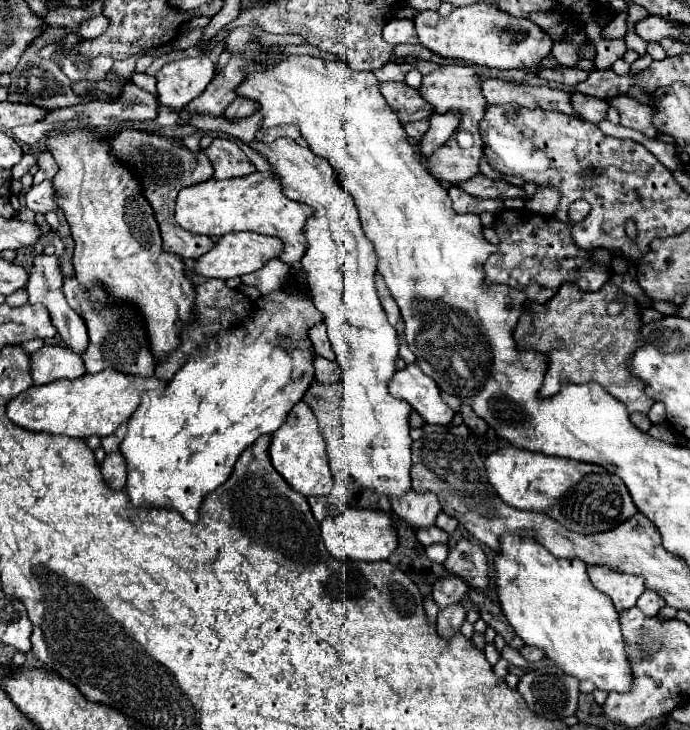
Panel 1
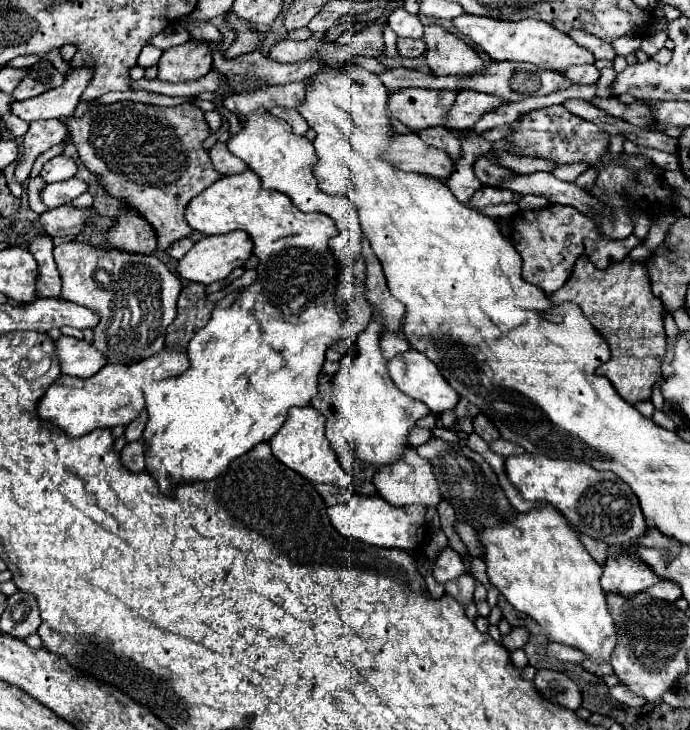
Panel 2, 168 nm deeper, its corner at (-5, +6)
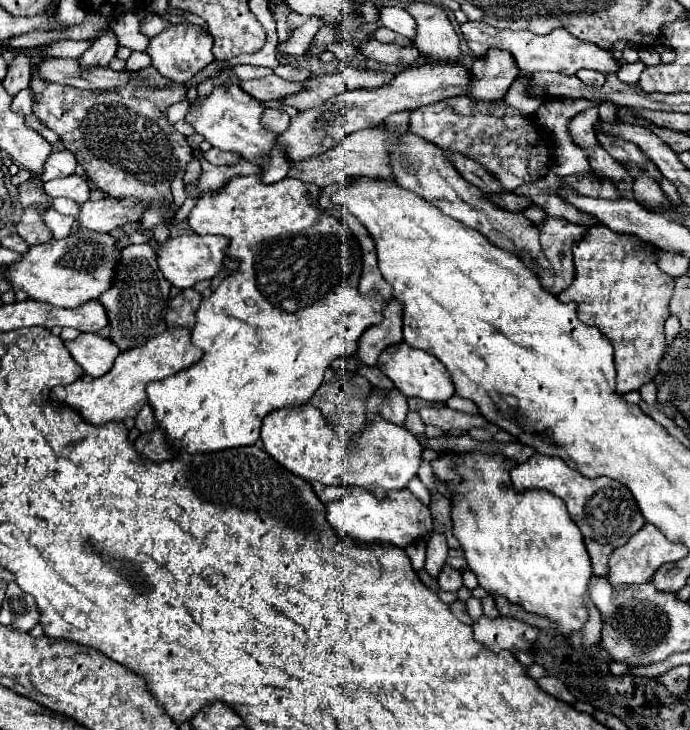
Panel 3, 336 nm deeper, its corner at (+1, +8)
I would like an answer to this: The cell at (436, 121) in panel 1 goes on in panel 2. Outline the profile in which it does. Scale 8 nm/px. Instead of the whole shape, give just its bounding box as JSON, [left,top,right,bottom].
[448,91,504,131]

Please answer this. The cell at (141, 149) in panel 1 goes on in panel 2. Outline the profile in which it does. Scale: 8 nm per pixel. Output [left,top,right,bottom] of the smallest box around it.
[60,101,222,249]

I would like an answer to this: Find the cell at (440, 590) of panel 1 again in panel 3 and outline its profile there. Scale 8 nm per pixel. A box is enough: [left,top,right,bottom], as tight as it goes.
[426,533,448,577]

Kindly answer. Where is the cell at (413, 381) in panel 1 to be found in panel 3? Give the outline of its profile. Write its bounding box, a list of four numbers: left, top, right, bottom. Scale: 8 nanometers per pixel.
[378,343,454,403]

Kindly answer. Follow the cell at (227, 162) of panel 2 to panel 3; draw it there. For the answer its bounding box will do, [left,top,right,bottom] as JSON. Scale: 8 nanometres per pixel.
[204,149,240,165]

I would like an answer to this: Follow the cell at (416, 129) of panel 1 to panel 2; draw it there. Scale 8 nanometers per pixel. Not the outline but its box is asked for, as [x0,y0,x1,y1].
[418,127,462,163]

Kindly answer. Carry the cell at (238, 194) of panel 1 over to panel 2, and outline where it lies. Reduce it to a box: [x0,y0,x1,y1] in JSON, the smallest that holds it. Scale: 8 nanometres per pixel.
[142,169,372,493]

